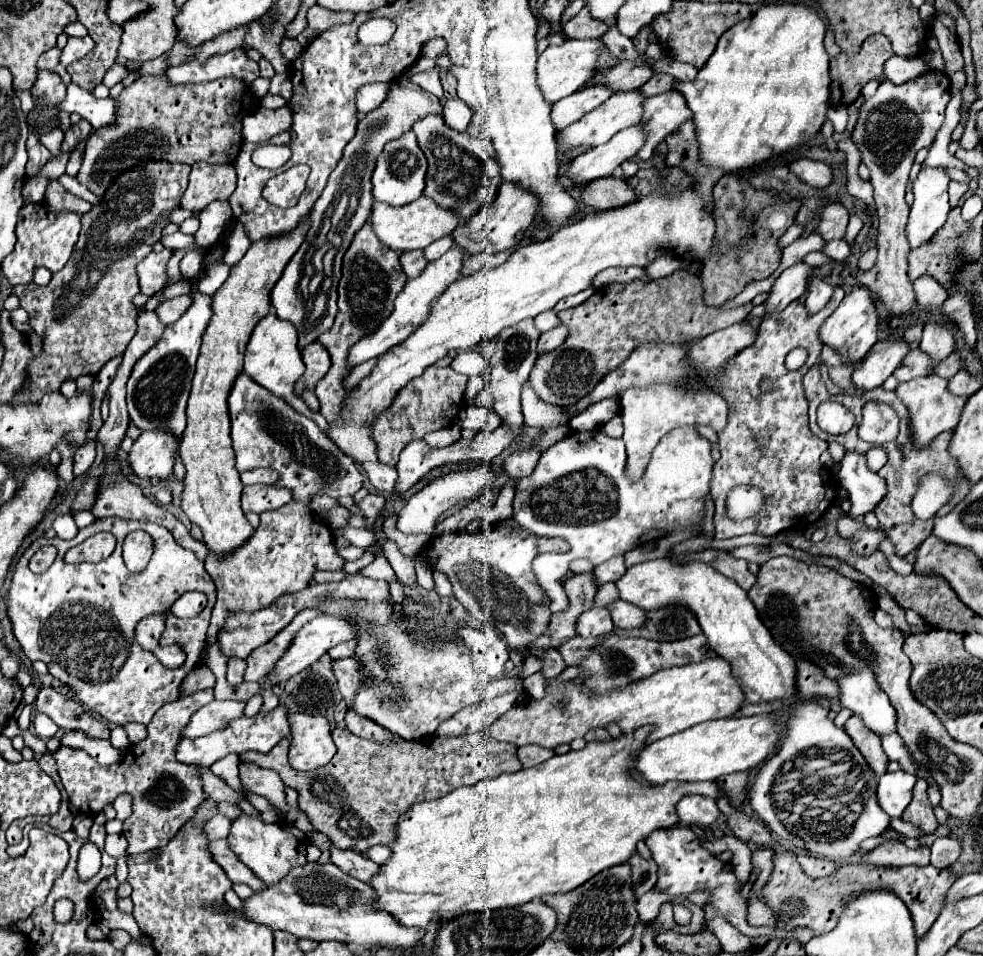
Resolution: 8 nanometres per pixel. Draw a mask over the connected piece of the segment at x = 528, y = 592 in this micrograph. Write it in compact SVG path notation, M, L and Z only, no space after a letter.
M506 519L506 521L500 521L492 527L476 531L476 533L464 531L464 533L450 533L448 537L438 537L436 541L430 541L426 545L424 555L428 557L432 567L436 567L436 569L440 569L442 573L448 575L448 579L452 583L454 597L462 605L468 603L468 599L474 599L482 607L482 611L486 615L486 621L490 625L494 625L504 635L510 649L532 653L530 647L536 643L536 639L542 637L542 635L548 635L548 623L550 623L550 617L552 617L550 607L544 603L546 591L540 587L540 583L538 583L538 579L532 571L532 561L540 553L566 552L567 546L566 541L558 538L539 538L532 537L532 535L524 537L524 529L520 529L520 525L516 525L516 521Z

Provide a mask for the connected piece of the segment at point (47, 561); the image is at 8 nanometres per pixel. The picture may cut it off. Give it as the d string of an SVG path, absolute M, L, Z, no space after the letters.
M44 545L44 547L40 547L32 555L32 559L30 559L30 571L44 573L52 565L54 559L56 559L56 547L54 545Z

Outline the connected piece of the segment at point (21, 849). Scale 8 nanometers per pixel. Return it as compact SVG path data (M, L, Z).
M28 824L24 829L23 829L23 839L18 843L18 845L12 845L8 846L6 852L10 857L16 858L19 856L24 855L26 853L26 849L28 849L29 846L29 831L31 830L31 824Z

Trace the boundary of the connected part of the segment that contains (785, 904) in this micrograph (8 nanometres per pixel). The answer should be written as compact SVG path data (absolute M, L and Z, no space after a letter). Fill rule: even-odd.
M774 855L774 871L764 887L764 899L768 901L770 909L776 913L776 917L782 923L790 923L792 927L810 927L816 933L822 935L832 931L832 927L838 923L838 917L842 915L845 903L856 893L864 891L892 891L896 897L904 901L908 907L914 929L918 937L924 937L932 923L936 921L940 909L944 907L946 891L954 885L956 875L950 869L936 869L932 865L926 867L872 867L872 865L860 865L856 861L842 863L836 875L824 877L824 879L810 879L804 875L800 865L796 865L794 855Z

